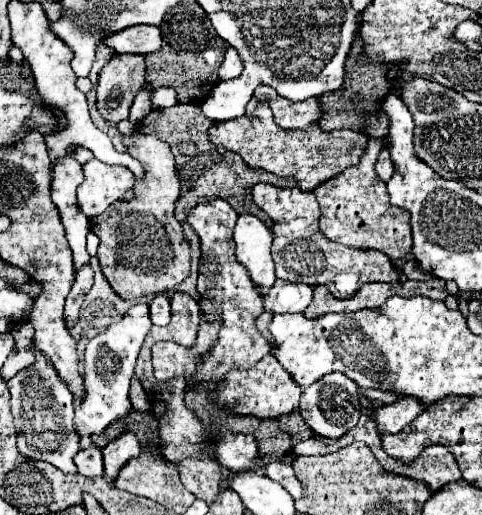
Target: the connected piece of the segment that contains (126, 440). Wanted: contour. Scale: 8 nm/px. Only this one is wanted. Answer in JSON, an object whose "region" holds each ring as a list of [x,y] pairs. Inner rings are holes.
{"region":[[[123,432],[123,436],[119,436],[117,440],[113,440],[111,444],[107,444],[103,450],[103,464],[105,464],[105,476],[109,480],[109,484],[113,486],[119,470],[135,456],[141,454],[139,450],[139,442],[135,438],[133,432]]]}

